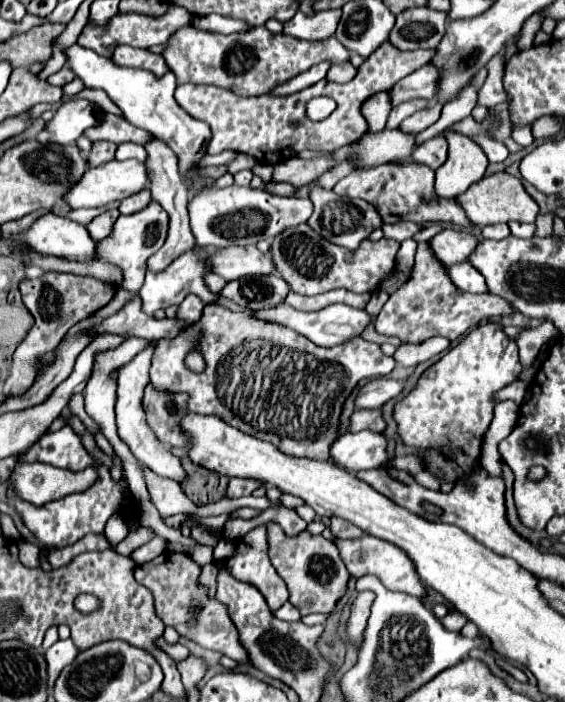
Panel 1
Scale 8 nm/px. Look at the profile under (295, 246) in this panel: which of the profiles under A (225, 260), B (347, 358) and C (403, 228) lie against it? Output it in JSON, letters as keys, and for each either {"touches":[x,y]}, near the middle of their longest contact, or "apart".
{"A":{"touches":[272,262]},"B":"apart","C":{"touches":[392,238]}}

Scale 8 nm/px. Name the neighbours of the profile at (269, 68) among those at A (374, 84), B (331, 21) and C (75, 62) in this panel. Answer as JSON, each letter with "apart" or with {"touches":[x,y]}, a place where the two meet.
{"A":{"touches":[223,88]},"B":{"touches":[306,38]},"C":{"touches":[174,75]}}

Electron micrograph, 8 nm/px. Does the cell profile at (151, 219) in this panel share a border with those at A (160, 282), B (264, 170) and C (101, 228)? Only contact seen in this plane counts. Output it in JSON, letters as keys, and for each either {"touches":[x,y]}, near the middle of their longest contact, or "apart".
{"A":{"touches":[143,281]},"B":"apart","C":{"touches":[110,230]}}

